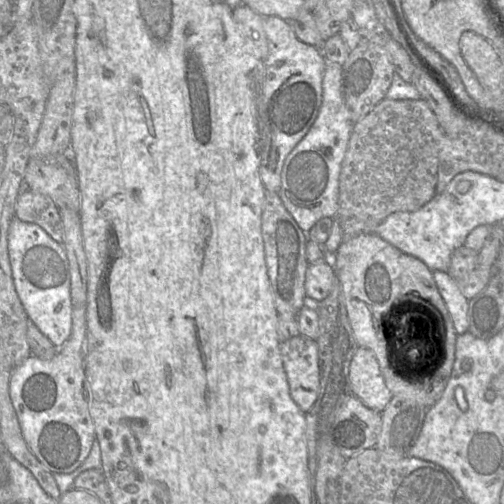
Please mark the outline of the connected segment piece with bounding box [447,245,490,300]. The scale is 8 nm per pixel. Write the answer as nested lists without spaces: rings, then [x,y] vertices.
[[[464,245],[458,247],[452,254],[447,272],[468,300],[480,293],[490,278],[490,270],[479,269],[477,254]]]

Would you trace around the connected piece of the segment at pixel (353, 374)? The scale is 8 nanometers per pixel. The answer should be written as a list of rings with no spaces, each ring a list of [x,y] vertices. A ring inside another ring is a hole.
[[[358,347],[349,367],[351,392],[366,407],[381,413],[393,394],[386,386],[377,358],[367,348]]]

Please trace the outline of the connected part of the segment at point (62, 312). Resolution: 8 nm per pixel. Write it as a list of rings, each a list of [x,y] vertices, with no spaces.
[[[15,216],[9,225],[7,243],[15,289],[29,320],[56,347],[63,346],[72,332],[73,312],[65,248],[37,224],[23,222]]]

